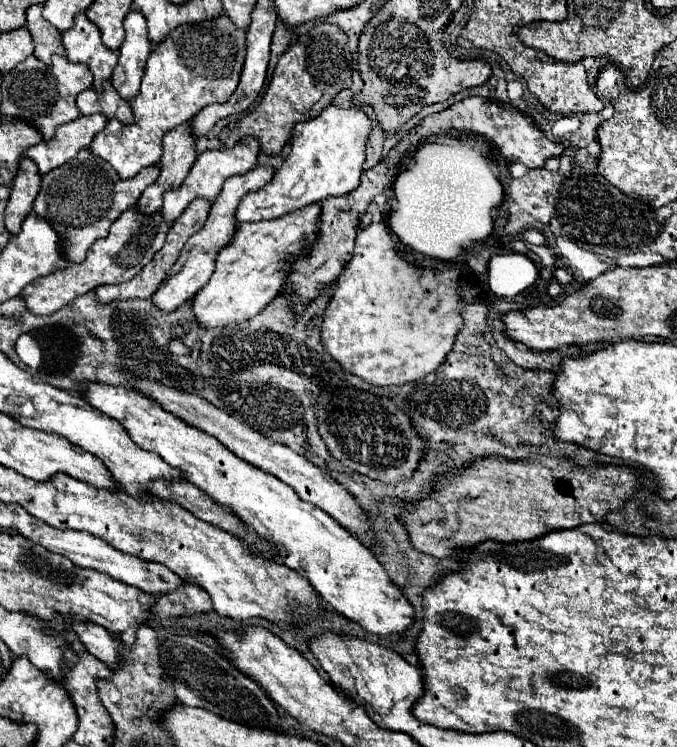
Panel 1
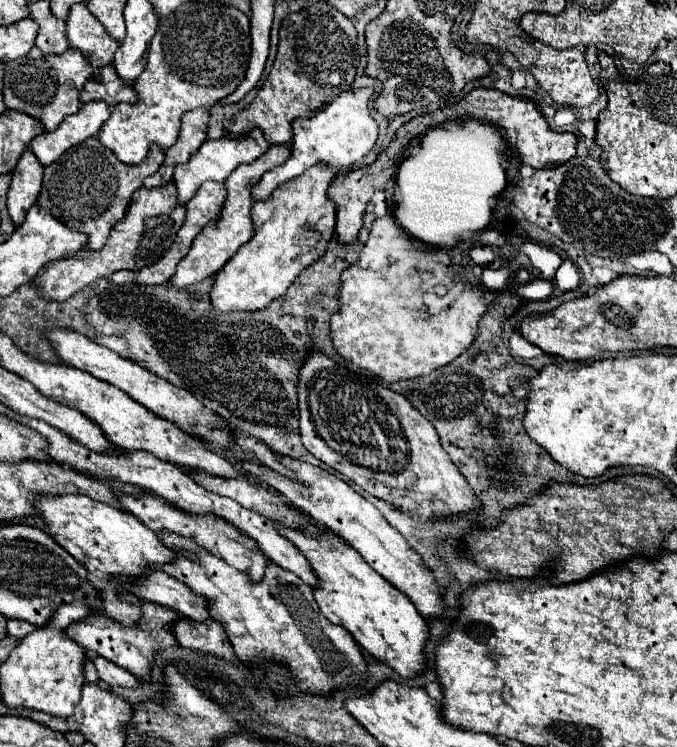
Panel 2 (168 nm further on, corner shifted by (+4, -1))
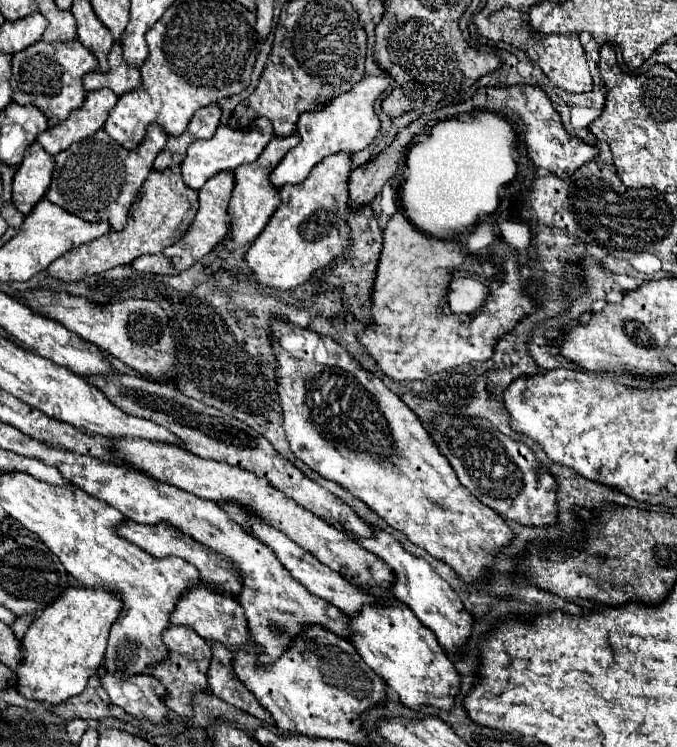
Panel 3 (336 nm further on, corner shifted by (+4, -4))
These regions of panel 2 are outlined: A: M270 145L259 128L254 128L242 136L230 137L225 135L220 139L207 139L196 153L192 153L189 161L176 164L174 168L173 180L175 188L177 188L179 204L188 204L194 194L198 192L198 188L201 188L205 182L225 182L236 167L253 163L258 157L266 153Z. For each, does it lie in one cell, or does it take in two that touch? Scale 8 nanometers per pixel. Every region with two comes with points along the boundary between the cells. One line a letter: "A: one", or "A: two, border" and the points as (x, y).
A: one

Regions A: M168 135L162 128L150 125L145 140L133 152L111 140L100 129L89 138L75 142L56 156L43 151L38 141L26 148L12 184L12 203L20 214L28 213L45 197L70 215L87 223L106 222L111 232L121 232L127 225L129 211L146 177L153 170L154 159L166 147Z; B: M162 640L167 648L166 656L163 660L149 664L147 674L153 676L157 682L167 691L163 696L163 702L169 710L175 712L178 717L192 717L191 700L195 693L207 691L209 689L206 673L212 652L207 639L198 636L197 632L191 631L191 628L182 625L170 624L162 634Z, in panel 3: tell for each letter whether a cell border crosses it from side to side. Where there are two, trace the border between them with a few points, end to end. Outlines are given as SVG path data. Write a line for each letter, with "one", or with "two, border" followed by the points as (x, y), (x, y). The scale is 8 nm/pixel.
A: two, border (54, 157), (53, 170), (45, 196)
B: one

